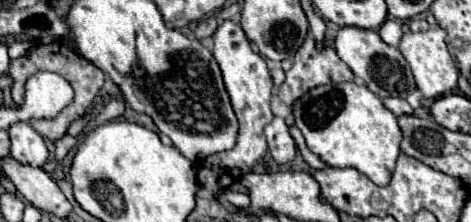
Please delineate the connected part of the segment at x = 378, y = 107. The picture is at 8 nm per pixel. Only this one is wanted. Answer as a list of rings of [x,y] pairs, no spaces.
[[[337,83],[315,87],[295,101],[293,115],[307,147],[329,167],[355,167],[375,185],[389,183],[403,137],[397,117],[383,105],[381,97],[371,93],[365,85]]]

